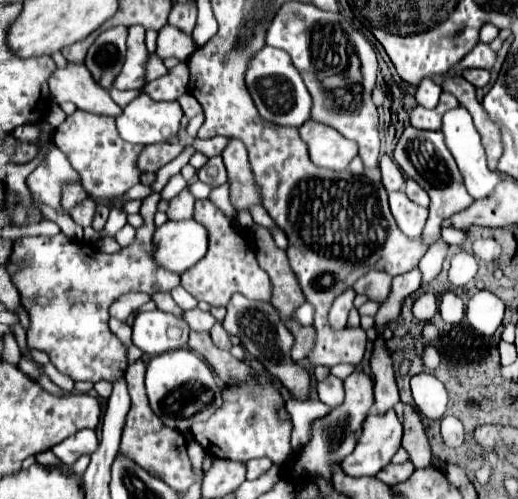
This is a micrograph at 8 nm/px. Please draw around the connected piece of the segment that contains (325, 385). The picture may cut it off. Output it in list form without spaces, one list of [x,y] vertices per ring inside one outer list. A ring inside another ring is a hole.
[[[329,375],[327,381],[318,382],[316,386],[317,395],[320,401],[335,409],[341,405],[344,400],[343,381],[339,378]]]

